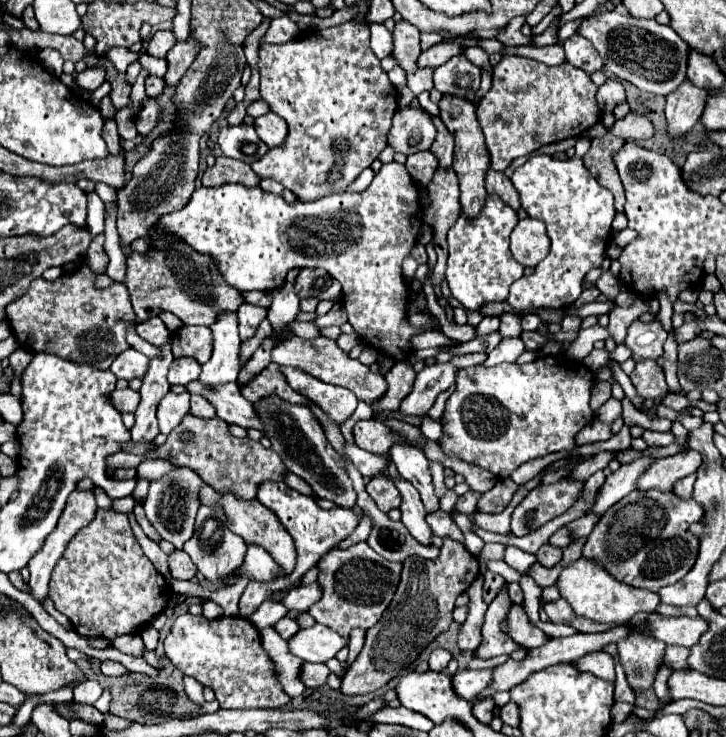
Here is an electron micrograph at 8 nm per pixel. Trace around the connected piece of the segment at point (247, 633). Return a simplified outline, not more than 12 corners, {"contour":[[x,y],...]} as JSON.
{"contour":[[182,614],[164,652],[220,708],[290,700],[246,618]]}

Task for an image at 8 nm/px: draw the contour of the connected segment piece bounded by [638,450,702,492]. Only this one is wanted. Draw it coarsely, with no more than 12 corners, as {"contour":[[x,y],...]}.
{"contour":[[696,450],[656,458],[638,490],[670,492],[702,464]]}

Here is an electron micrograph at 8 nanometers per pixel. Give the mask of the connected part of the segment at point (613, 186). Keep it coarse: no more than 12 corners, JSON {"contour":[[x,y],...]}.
{"contour":[[592,138],[584,154],[588,172],[614,194],[622,212],[624,186],[614,166],[622,138]]}

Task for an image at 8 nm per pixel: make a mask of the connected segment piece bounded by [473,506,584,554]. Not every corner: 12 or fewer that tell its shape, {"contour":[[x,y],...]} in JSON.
{"contour":[[566,510],[538,530],[523,537],[478,528],[473,530],[485,543],[516,546],[535,554],[554,532],[580,518],[584,510]]}

